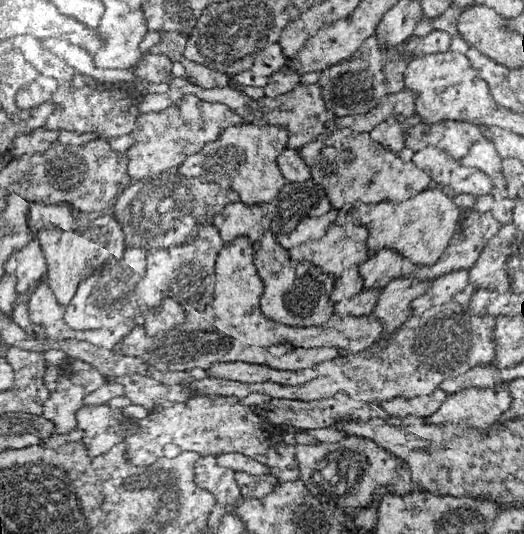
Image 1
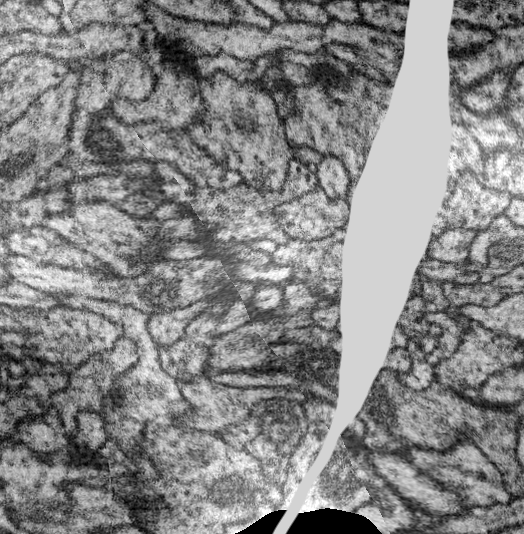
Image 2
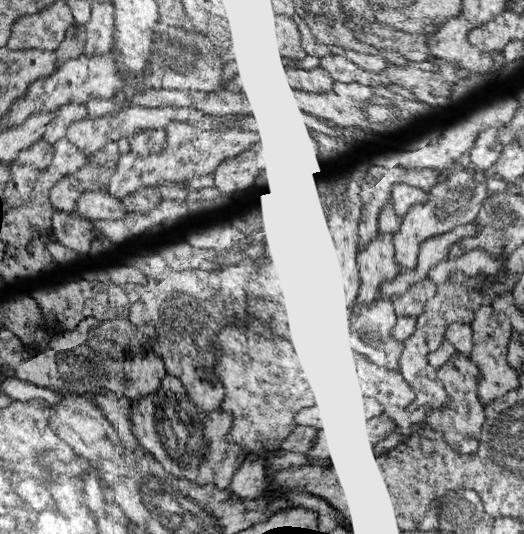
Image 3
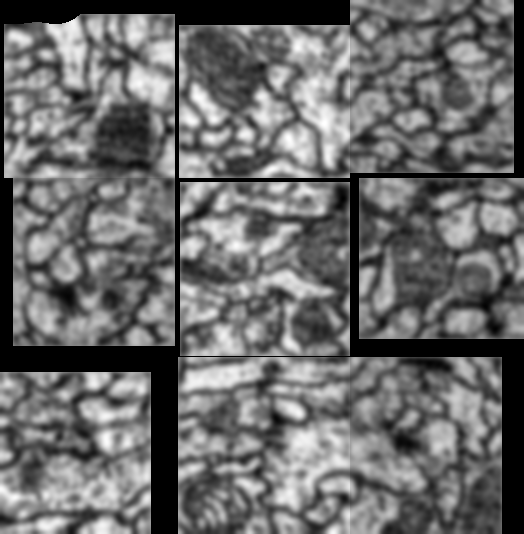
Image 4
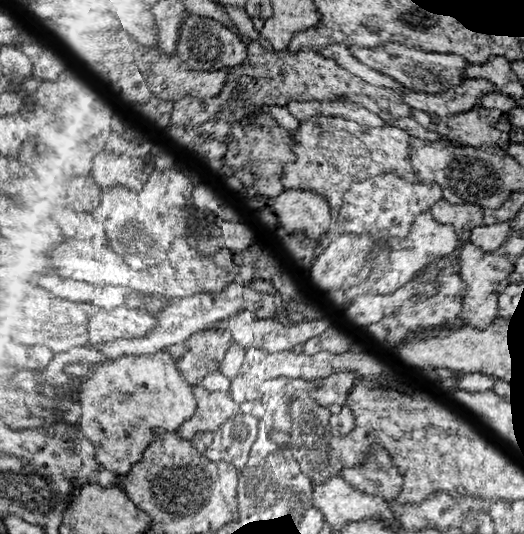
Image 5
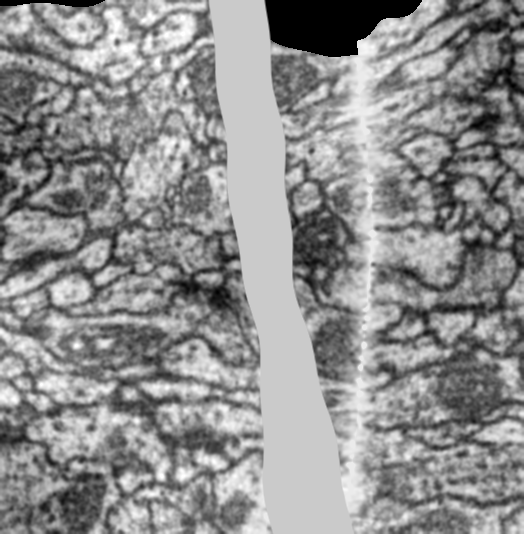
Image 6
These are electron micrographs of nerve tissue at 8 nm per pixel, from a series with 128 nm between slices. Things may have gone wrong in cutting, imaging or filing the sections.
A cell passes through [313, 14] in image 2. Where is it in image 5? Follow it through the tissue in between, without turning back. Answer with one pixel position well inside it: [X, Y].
[267, 78]

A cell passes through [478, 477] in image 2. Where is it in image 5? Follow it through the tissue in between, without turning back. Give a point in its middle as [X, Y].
[374, 478]

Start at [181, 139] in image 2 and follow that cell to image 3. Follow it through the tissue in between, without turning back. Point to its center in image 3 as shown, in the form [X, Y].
[232, 176]

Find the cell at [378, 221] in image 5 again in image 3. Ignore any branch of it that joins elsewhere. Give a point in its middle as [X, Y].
[512, 164]

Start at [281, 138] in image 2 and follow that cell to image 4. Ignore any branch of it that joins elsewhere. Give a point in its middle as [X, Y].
[241, 240]

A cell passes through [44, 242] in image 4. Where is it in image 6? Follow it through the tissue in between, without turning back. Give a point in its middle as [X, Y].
[479, 204]

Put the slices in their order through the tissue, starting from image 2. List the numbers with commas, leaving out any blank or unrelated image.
2, 5, 6, 1, 4, 3

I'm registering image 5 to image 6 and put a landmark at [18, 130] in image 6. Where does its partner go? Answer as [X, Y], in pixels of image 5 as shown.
[431, 113]

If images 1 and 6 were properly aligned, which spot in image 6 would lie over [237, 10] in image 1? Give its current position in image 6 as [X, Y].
[292, 64]

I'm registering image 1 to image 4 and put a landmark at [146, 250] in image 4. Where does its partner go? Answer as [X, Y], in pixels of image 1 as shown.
[345, 189]

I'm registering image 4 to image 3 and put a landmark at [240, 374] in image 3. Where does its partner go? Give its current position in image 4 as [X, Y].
[272, 449]

